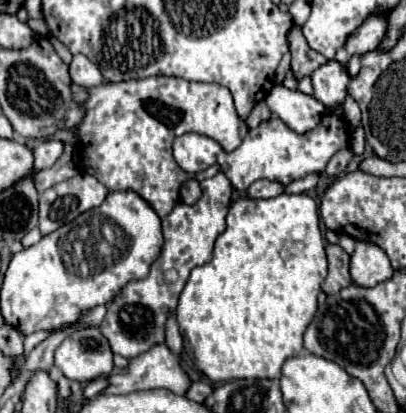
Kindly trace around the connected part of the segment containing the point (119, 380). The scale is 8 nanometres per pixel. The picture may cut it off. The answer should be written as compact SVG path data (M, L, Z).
M155 344L147 352L129 360L127 372L115 378L109 378L109 394L127 394L135 390L167 388L183 396L191 380L181 368L179 356L169 350L167 344Z

